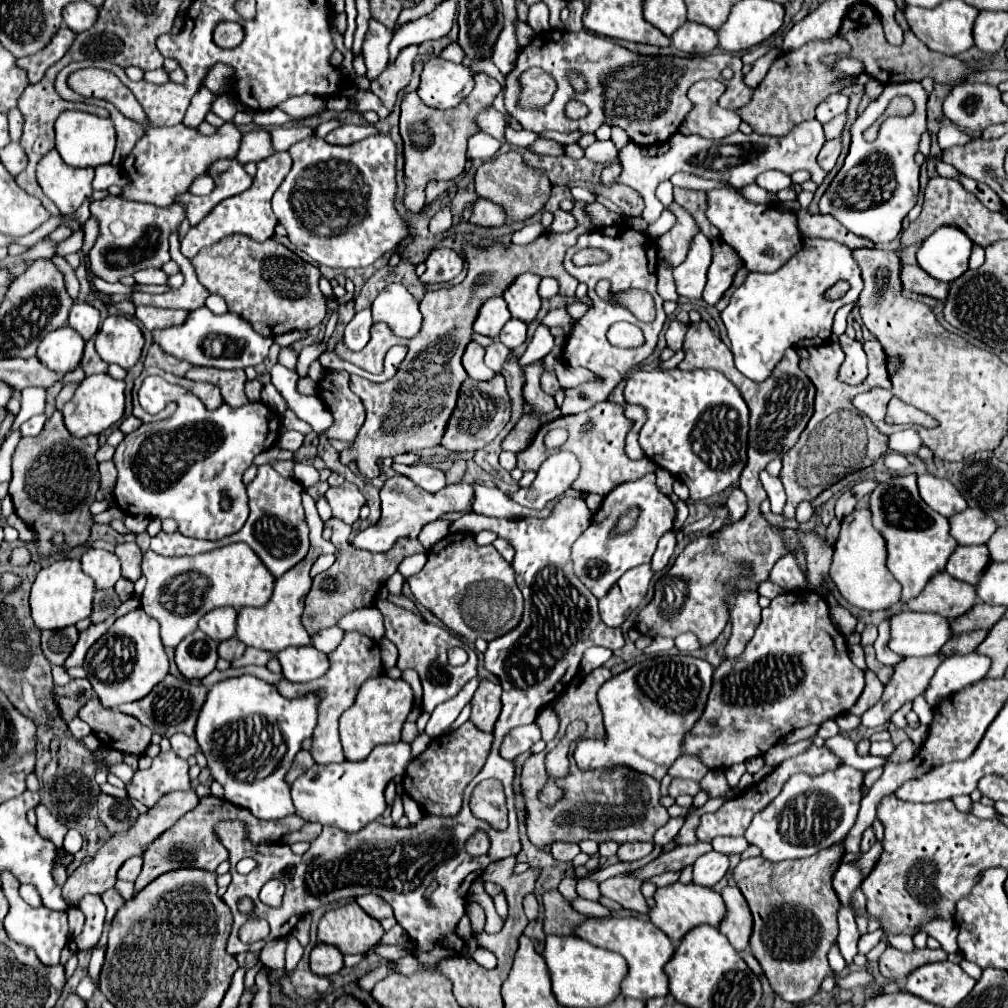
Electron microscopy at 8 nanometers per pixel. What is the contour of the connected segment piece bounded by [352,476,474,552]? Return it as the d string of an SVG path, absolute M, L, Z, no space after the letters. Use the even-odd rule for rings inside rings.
M394 476L388 478L386 484L380 490L381 516L380 520L361 531L353 540L352 545L356 548L368 550L370 552L388 552L398 538L418 538L420 530L424 524L434 522L446 512L462 512L468 508L470 500L474 498L474 488L466 482L456 482L448 484L436 494L430 494L416 486L410 478L406 476Z

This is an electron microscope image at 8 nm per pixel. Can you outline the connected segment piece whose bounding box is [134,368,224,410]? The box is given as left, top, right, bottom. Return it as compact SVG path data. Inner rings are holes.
M144 368L144 370L142 370L142 374L140 374L140 376L136 378L136 382L134 382L134 392L140 388L140 382L142 382L146 376L150 376L150 374L162 376L162 378L166 378L170 384L178 384L178 386L184 386L184 388L192 390L192 392L206 404L208 410L216 410L216 408L220 408L220 406L224 404L224 398L222 398L222 394L220 394L220 388L218 388L218 386L208 384L208 382L192 382L192 380L178 378L178 376L174 376L174 374L166 374L166 372L162 372L162 370L154 370L154 368Z

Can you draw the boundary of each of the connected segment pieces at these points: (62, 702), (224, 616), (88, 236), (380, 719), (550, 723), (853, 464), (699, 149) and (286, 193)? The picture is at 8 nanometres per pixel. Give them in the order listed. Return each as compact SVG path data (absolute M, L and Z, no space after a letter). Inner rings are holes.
M86 678L70 680L66 686L54 686L54 700L56 700L60 716L66 724L78 716L78 710L92 696L94 696L94 690Z
M214 608L206 616L202 616L198 628L216 642L228 640L236 634L236 616L234 608Z
M90 217L83 225L83 228L84 242L81 250L83 255L88 258L88 253L94 245L99 234L98 222L93 217Z
M382 674L362 684L354 706L340 716L340 742L346 760L366 760L368 754L380 744L400 742L400 730L412 710L412 688L404 680L392 680Z
M544 708L544 710L538 714L536 722L538 722L538 728L540 728L540 732L542 732L542 740L544 740L544 742L550 742L550 740L556 736L558 724L560 724L556 712L554 712L552 708Z
M878 340L864 342L863 349L868 358L868 376L864 382L857 386L838 384L836 374L845 354L838 356L838 342L830 342L818 348L808 348L810 358L800 362L802 372L810 378L810 382L816 386L816 402L814 402L814 414L806 426L806 430L800 434L800 440L782 456L782 472L780 480L784 482L786 490L786 506L782 516L786 520L792 520L796 516L796 508L802 500L812 502L820 492L830 488L832 484L840 482L846 474L862 470L872 466L882 454L888 450L888 436L880 434L878 428L870 422L866 414L856 410L852 406L852 398L873 387L889 389L891 382L887 370L888 357L884 354Z
M808 120L798 126L794 126L786 136L762 136L762 134L742 134L736 132L732 136L726 136L722 140L706 140L698 136L682 136L676 132L670 138L670 150L664 156L648 158L640 154L640 148L634 142L628 142L628 146L620 152L622 160L622 172L616 178L616 184L624 184L634 188L644 198L644 210L642 218L650 224L656 222L664 210L662 203L656 198L656 186L664 180L668 180L674 172L692 172L696 176L702 176L706 180L718 180L728 182L730 186L744 188L756 180L758 174L764 170L780 170L784 174L792 174L796 170L810 170L812 180L816 184L822 184L826 172L816 162L820 148L824 146L826 138L822 132L822 124L818 120Z
M376 134L376 136L364 138L364 140L360 140L360 142L356 142L356 144L350 144L350 146L332 146L332 144L328 144L324 138L316 138L316 136L314 136L314 138L310 138L310 140L302 140L300 144L294 144L294 146L288 150L288 154L292 156L294 166L292 166L290 174L286 176L286 180L282 182L282 186L280 186L280 188L276 190L276 194L274 194L274 198L272 198L272 210L274 210L274 214L278 216L280 224L288 230L290 242L292 242L298 250L306 252L314 262L324 264L324 266L332 266L332 268L342 268L342 270L346 270L346 268L370 266L370 264L374 264L382 254L386 254L386 252L398 248L400 242L410 236L410 224L398 214L398 210L396 210L396 206L394 206L394 198L396 198L396 144L394 144L394 140L392 140L390 136L386 136L386 134Z

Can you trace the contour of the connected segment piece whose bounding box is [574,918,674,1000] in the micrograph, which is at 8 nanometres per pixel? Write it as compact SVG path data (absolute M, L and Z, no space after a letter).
M586 918L580 926L574 928L574 934L582 940L592 942L594 946L614 950L622 954L628 962L628 974L622 980L622 994L628 998L648 1000L654 996L668 994L668 978L664 976L666 962L674 956L672 942L658 930L650 920L642 918Z

